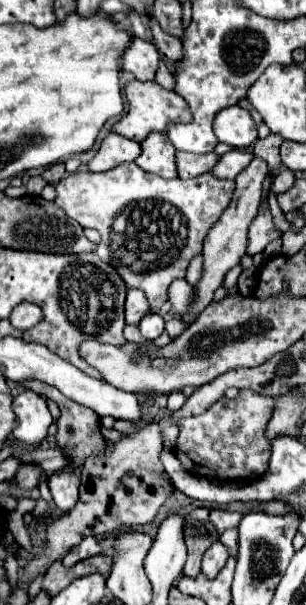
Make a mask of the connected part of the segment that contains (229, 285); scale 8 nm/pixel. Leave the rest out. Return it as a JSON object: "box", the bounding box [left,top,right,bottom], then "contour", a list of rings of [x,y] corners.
{"box":[224,266,242,296],"contour":[[[234,266],[234,268],[226,274],[226,278],[224,278],[224,290],[226,290],[226,296],[230,296],[230,294],[236,290],[236,280],[238,280],[240,272],[242,272],[242,266]]]}

